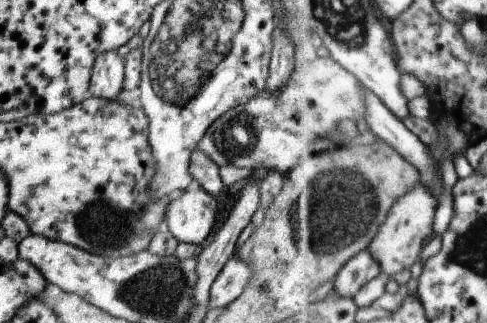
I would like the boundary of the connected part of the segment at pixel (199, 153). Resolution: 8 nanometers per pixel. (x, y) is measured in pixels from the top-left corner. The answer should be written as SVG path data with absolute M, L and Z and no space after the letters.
M194 148L194 152L190 154L190 162L188 162L192 177L199 181L201 188L210 196L218 196L224 188L224 183L220 178L219 166L210 160L210 156L204 154L204 150Z

